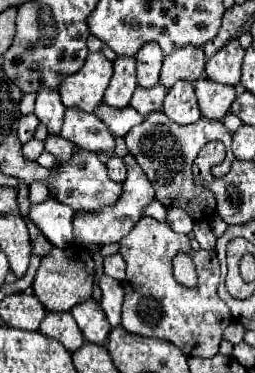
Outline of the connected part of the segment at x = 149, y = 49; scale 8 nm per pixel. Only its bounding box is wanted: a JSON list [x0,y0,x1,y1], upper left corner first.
[136,43,164,89]

